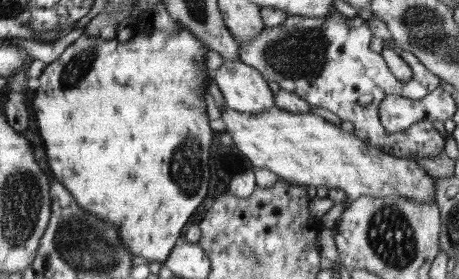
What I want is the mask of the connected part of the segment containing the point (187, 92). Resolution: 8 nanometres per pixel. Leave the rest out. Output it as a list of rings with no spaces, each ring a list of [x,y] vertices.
[[[178,21],[174,31],[150,31],[142,29],[142,35],[134,36],[127,42],[121,43],[116,39],[106,40],[98,36],[87,36],[82,34],[62,55],[50,64],[46,64],[42,74],[38,78],[38,87],[31,95],[30,106],[34,112],[34,123],[40,132],[40,139],[44,141],[44,153],[46,153],[46,163],[50,174],[55,181],[68,190],[82,209],[89,211],[92,215],[97,215],[100,219],[118,225],[120,240],[126,244],[126,250],[136,256],[144,257],[149,263],[164,263],[167,261],[168,253],[172,253],[178,237],[182,235],[186,221],[192,217],[196,207],[206,199],[208,193],[208,183],[210,183],[210,152],[214,140],[214,132],[208,119],[208,107],[204,95],[206,95],[206,76],[212,73],[207,71],[210,67],[210,49],[205,47],[197,35],[194,35],[188,28],[184,28]]]

